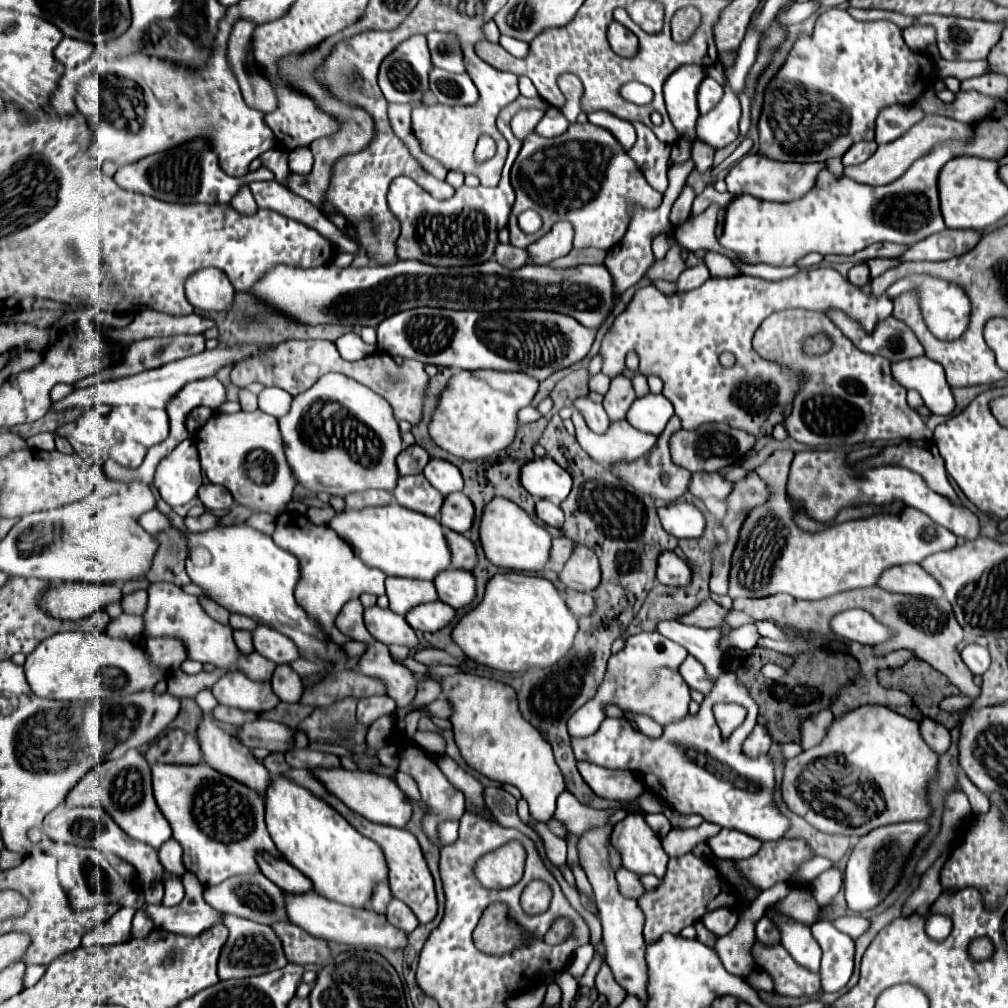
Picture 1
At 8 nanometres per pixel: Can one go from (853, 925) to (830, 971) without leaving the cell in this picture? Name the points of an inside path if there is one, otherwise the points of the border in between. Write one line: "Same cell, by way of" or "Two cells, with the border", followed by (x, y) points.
Two cells, with the border (825, 918), (831, 924), (833, 924), (833, 926), (836, 926), (837, 930), (840, 930), (841, 932), (848, 934), (855, 941)

